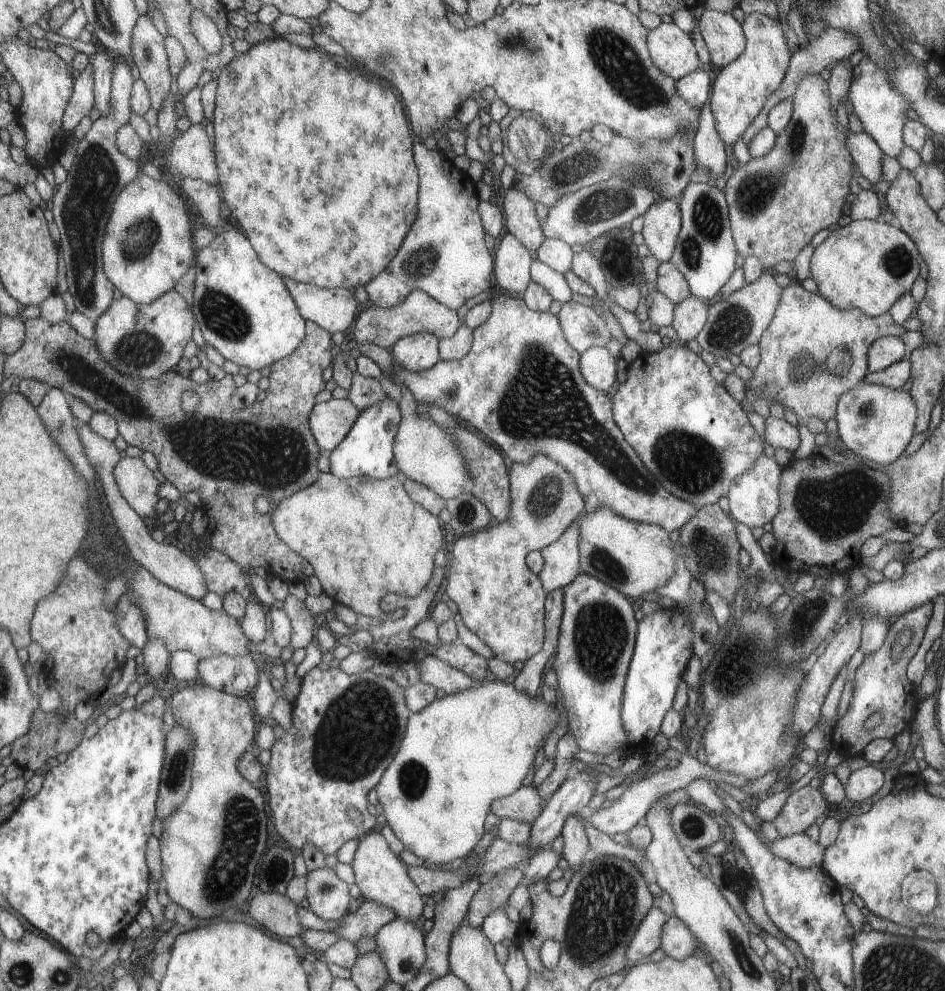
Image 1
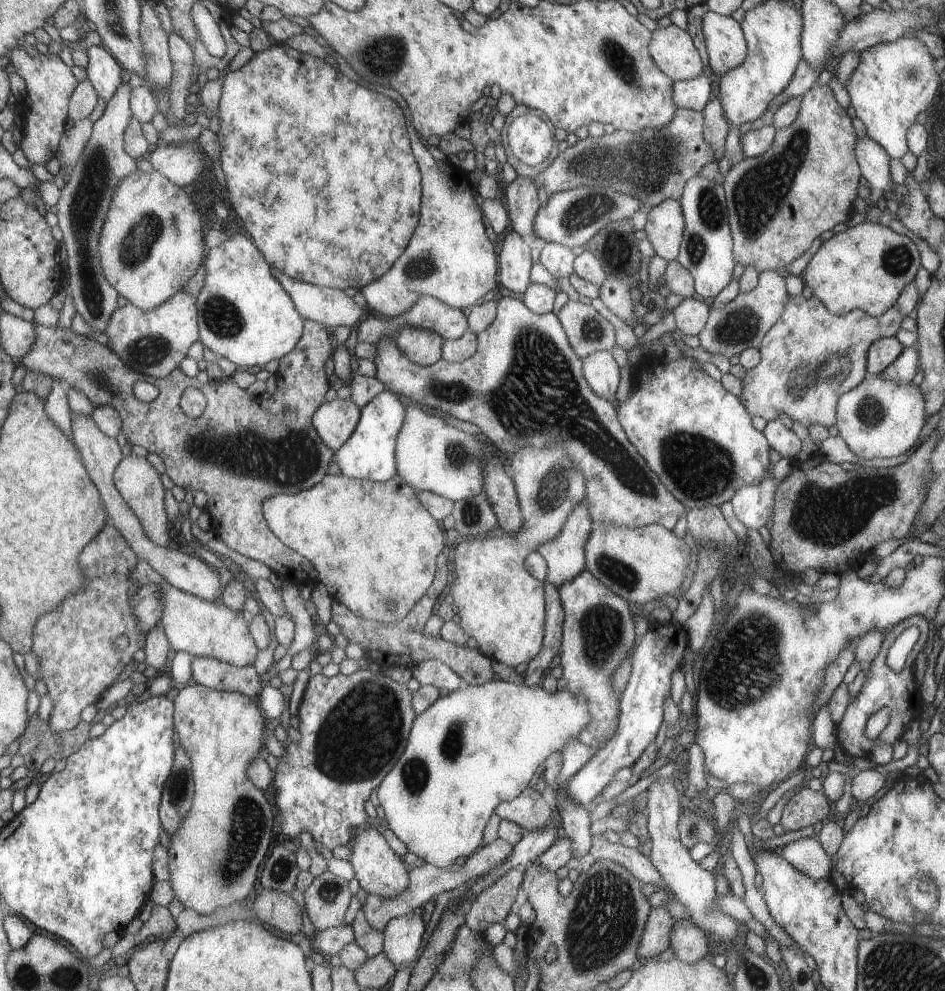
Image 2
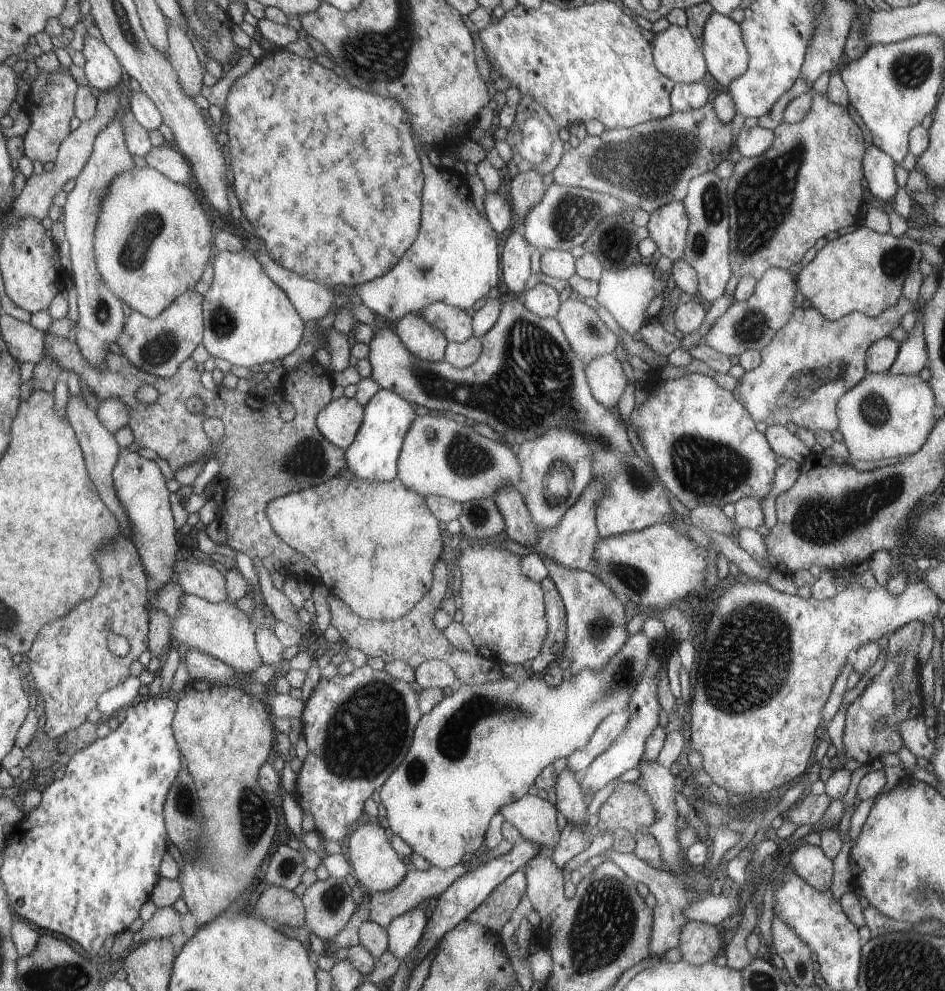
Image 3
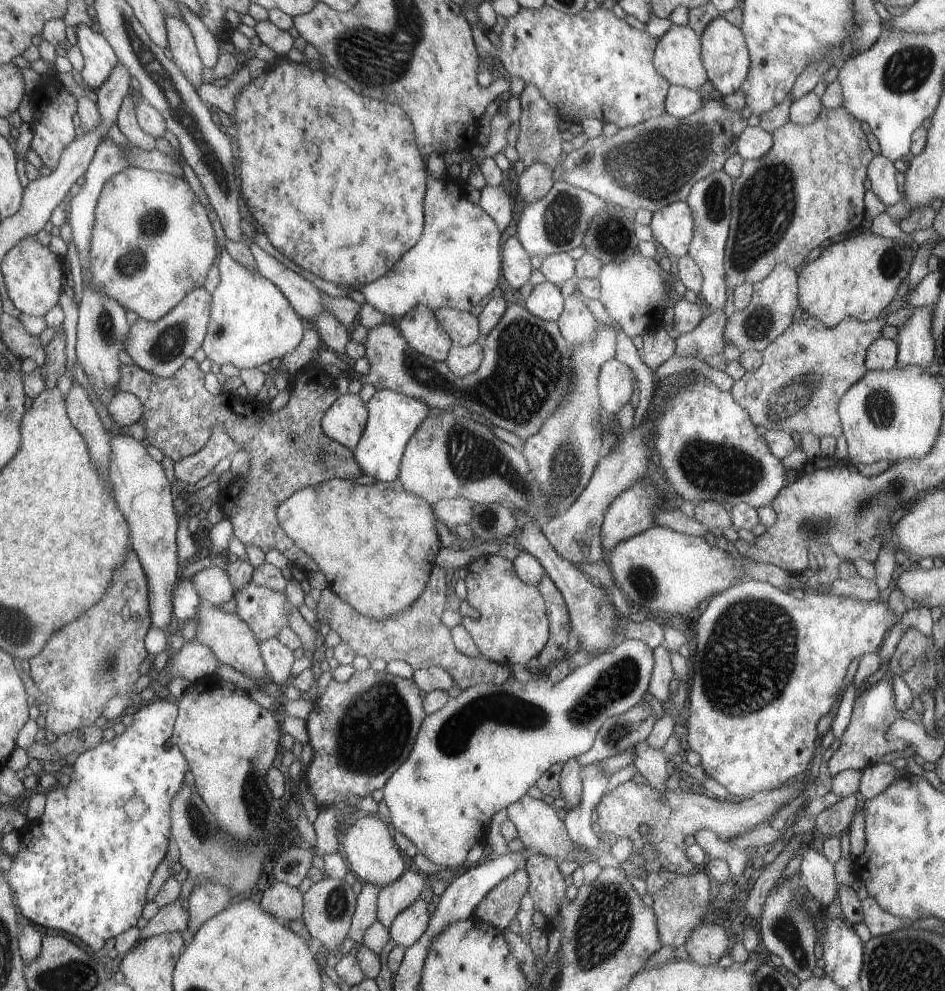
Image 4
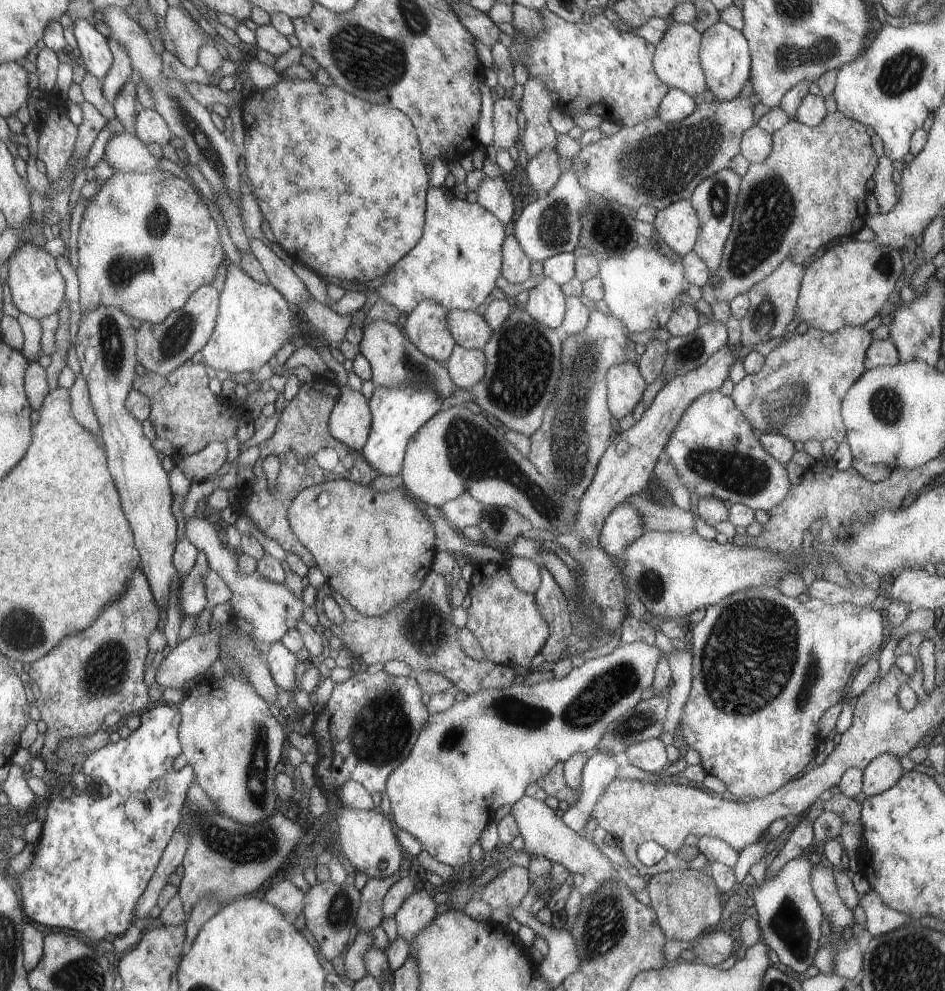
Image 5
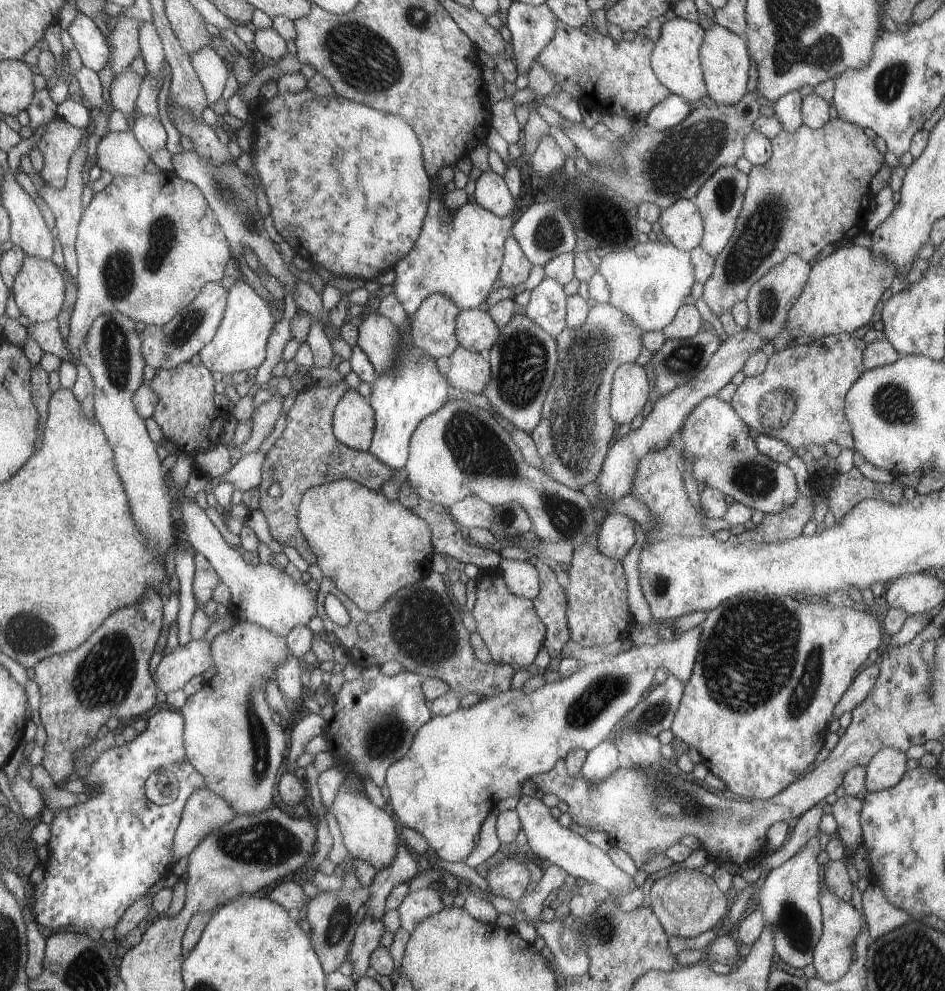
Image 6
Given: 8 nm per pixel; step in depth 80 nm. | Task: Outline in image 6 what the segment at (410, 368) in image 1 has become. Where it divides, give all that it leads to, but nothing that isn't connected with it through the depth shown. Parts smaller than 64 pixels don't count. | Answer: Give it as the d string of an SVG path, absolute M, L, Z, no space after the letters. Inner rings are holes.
M431 294L410 316L409 338L431 358L449 357L458 347L454 321L460 312L447 296Z

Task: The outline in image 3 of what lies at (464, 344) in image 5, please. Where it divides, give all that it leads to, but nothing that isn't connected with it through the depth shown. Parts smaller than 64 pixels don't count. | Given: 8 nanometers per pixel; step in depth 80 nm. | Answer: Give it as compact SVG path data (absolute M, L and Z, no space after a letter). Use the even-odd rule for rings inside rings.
M431 302L431 305L423 306L415 314L419 314L430 326L441 331L449 344L467 341L473 334L473 319L463 310L443 302Z

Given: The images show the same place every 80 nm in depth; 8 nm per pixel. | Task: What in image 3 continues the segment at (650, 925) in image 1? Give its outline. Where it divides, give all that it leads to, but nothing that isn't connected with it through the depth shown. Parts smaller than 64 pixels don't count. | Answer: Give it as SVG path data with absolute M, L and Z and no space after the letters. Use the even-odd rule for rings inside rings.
M608 848L600 852L599 856L608 857L610 862L613 862L615 866L625 871L636 883L643 884L648 889L648 892L655 897L655 906L652 909L653 925L651 926L650 933L649 954L661 956L669 949L676 948L681 926L686 922L685 918L681 916L681 910L687 908L690 903L693 903L693 896L689 894L689 890L685 890L683 884L679 884L669 872L652 868L647 862L637 858L635 854L623 854L623 852L615 850L615 848Z

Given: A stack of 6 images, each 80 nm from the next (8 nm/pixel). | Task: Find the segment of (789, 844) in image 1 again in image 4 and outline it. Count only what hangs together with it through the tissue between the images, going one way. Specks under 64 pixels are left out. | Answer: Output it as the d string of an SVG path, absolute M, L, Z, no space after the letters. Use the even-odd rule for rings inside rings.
M813 847L807 848L799 865L800 883L810 896L829 906L835 898L836 882L833 864Z

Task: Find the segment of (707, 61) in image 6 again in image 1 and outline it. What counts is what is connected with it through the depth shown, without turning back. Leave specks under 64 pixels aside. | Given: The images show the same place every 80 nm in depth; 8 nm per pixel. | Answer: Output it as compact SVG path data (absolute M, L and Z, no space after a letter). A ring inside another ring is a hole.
M704 9L697 19L698 33L705 42L710 62L722 68L728 66L745 49L746 40L742 32L742 26L737 24L730 12L718 12L715 10Z

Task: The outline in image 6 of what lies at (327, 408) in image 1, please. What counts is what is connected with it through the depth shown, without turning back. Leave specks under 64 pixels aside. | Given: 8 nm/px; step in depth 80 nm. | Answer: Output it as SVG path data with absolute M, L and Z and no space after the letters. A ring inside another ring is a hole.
M347 388L334 410L331 428L335 439L348 448L366 452L374 434L374 410L356 389Z

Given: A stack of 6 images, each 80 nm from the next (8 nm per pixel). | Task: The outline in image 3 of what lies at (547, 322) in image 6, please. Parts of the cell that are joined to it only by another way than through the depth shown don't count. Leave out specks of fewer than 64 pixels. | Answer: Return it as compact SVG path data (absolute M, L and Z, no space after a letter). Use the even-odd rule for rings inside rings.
M537 283L520 295L522 306L539 317L555 317L559 309L559 291Z

